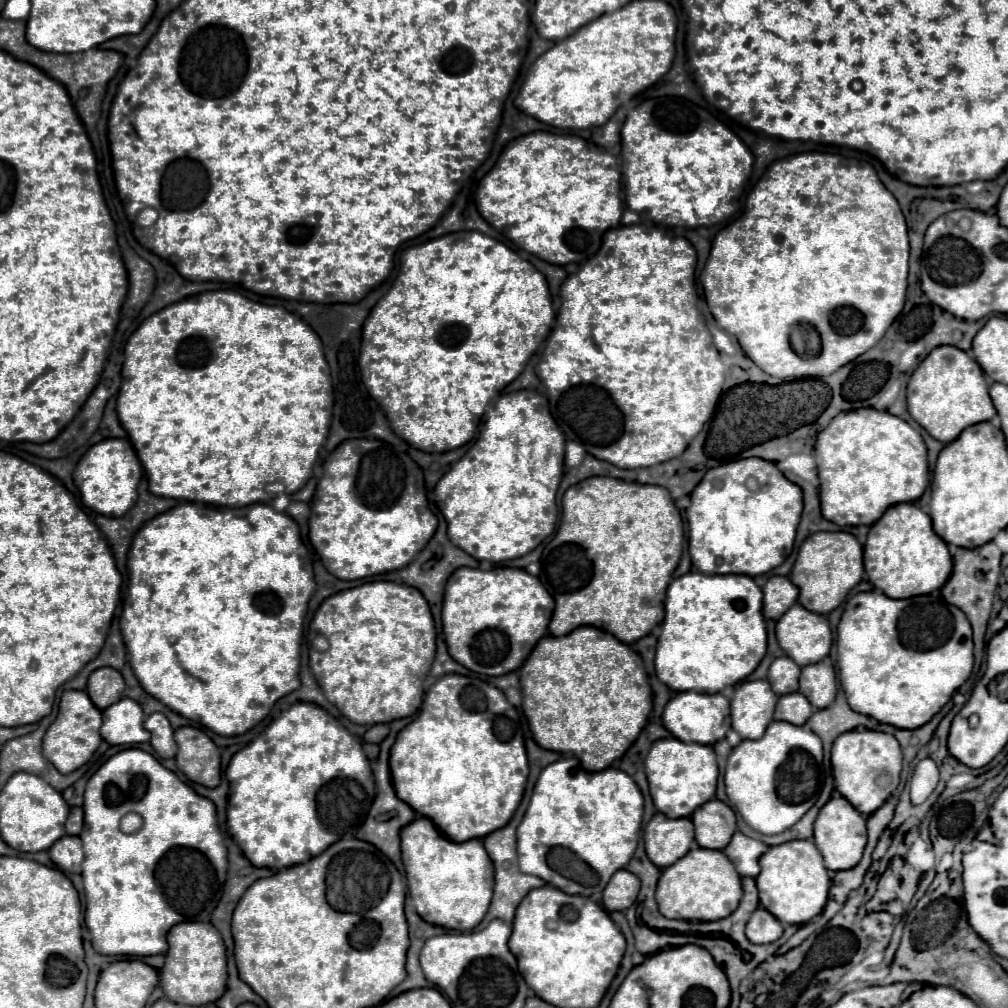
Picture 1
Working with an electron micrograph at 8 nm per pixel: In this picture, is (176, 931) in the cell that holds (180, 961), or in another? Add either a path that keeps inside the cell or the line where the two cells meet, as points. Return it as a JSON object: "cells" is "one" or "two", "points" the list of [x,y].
{"cells":"one","points":[[179,945]]}

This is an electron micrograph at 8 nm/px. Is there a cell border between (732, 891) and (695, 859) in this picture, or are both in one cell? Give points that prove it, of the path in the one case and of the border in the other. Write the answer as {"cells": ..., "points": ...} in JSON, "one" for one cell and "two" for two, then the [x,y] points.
{"cells":"one","points":[[716,877]]}

